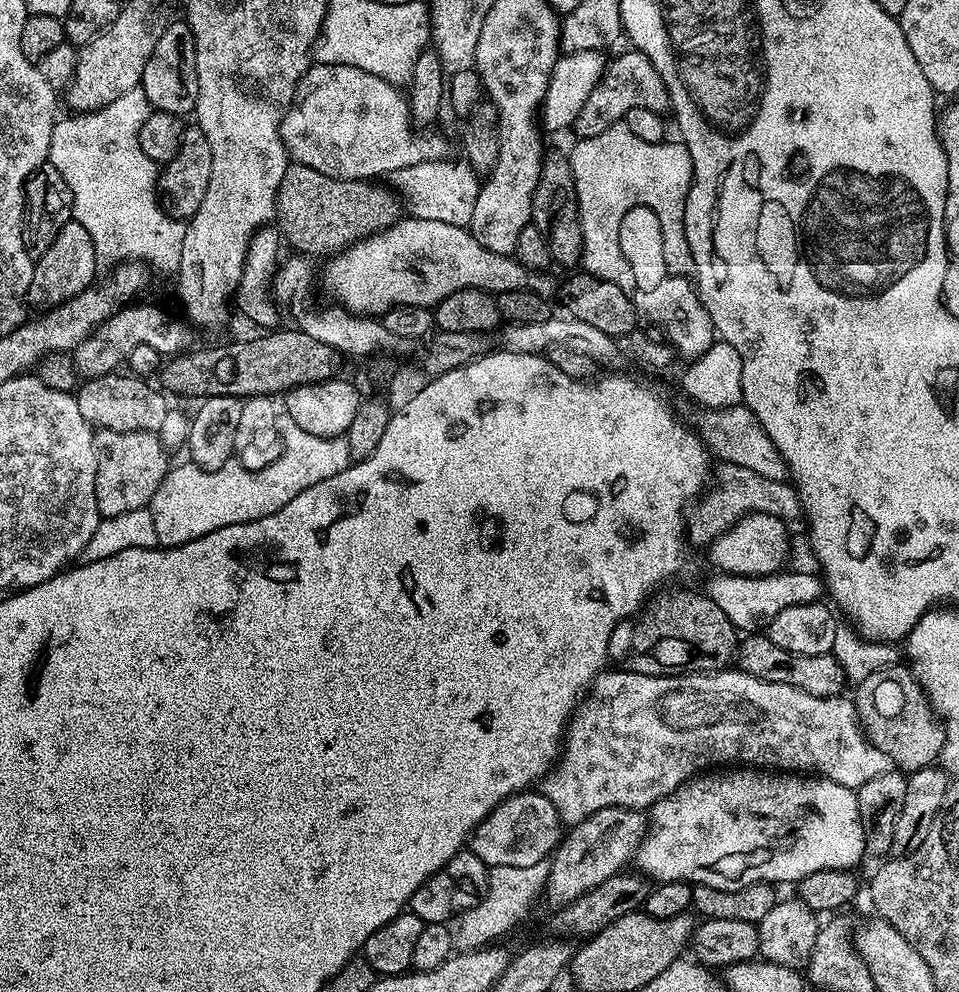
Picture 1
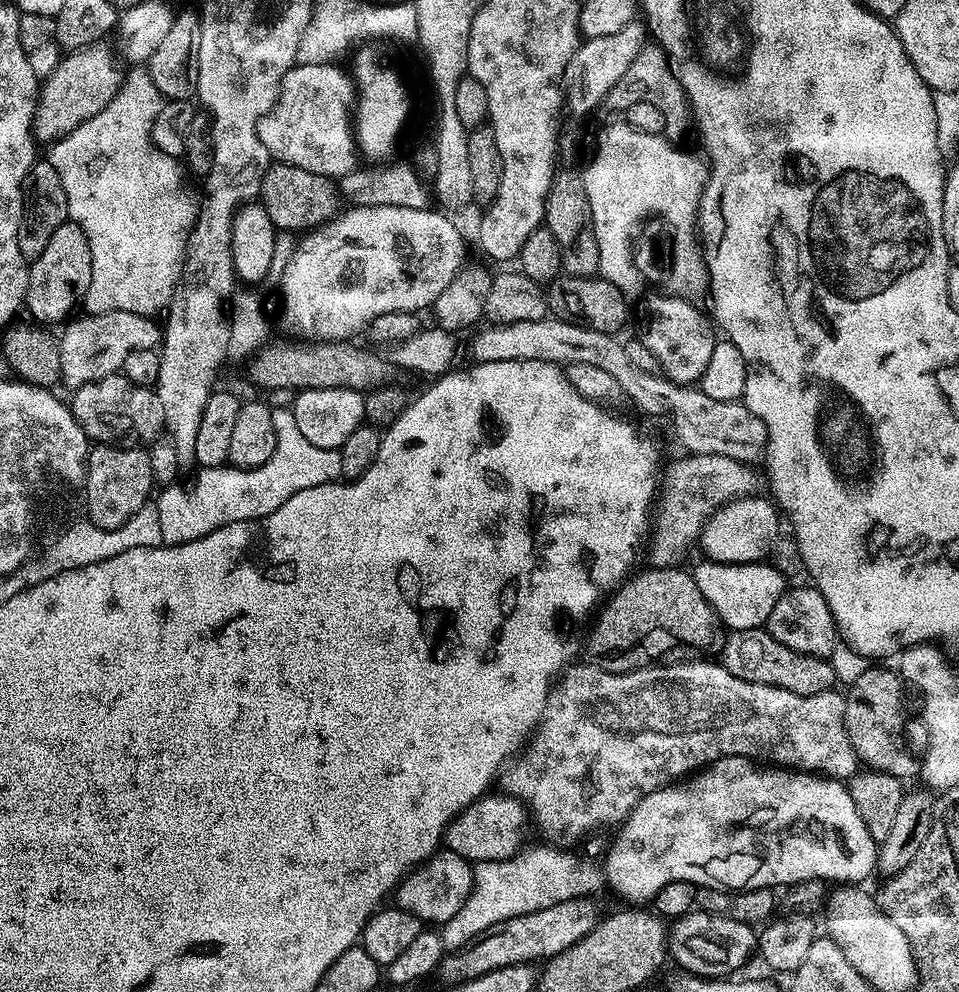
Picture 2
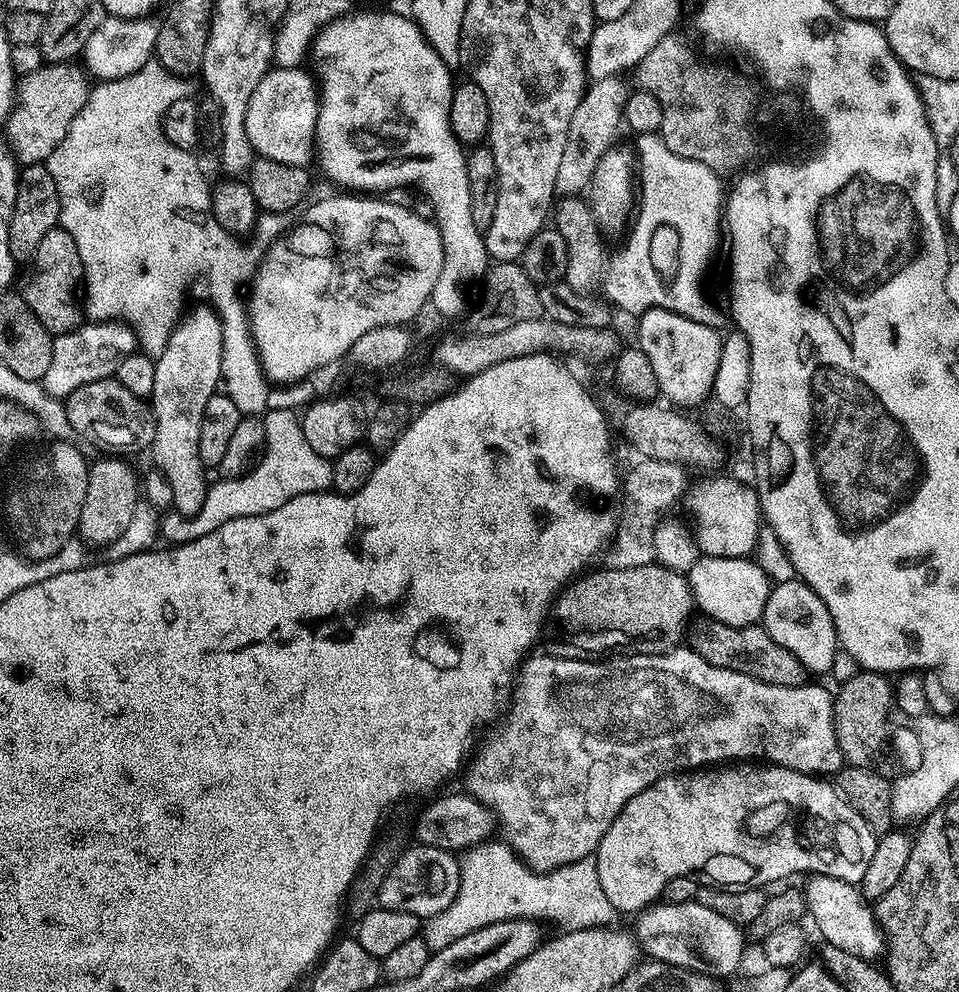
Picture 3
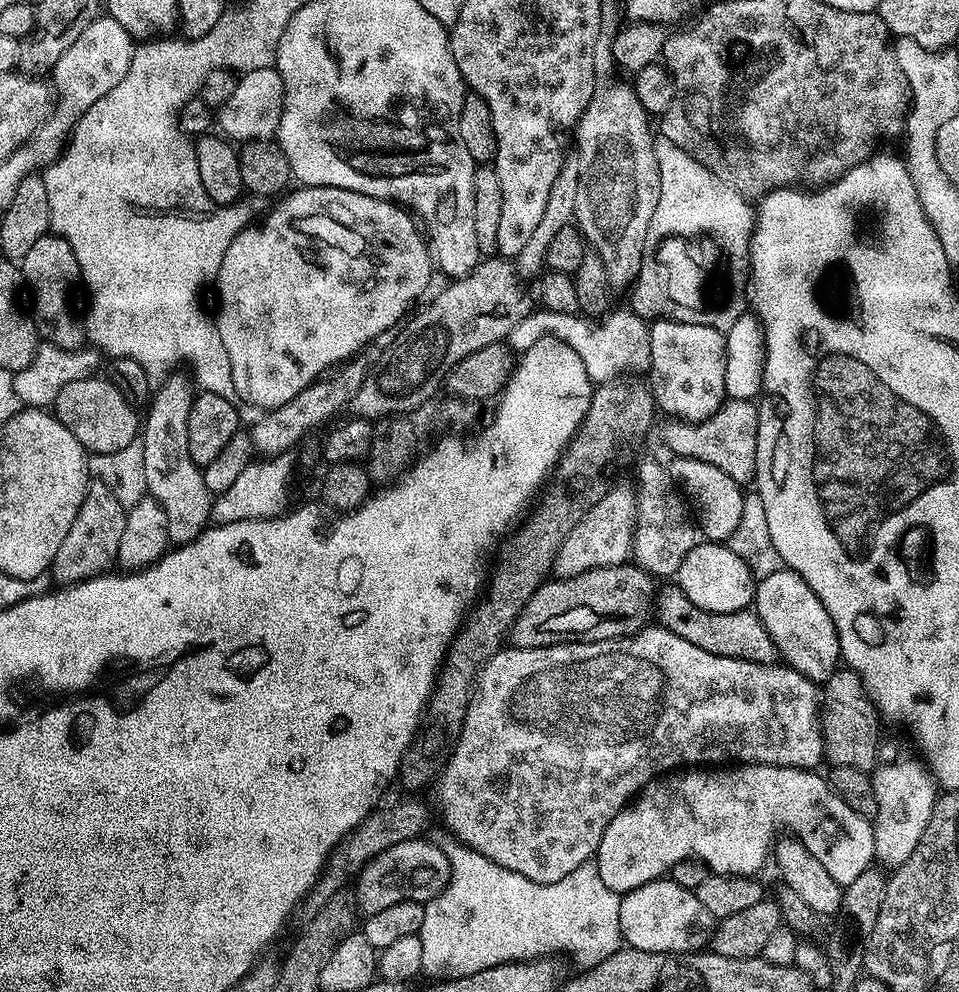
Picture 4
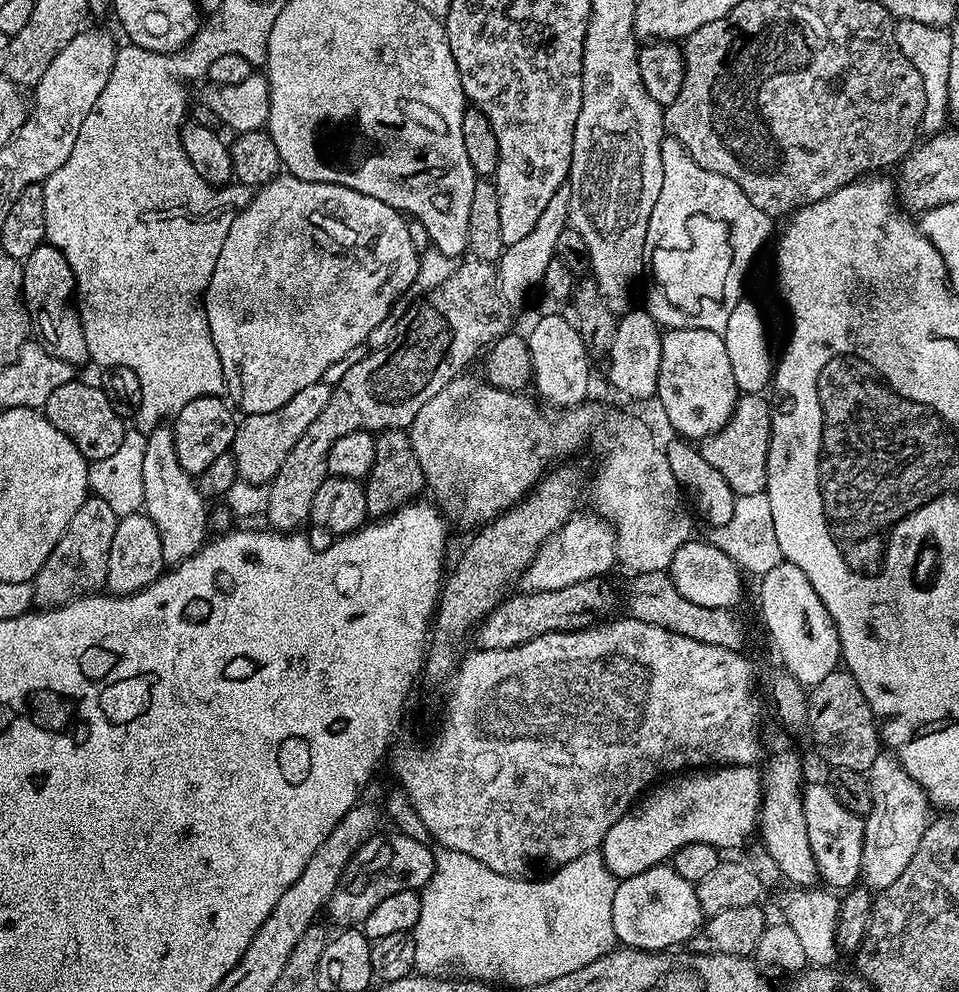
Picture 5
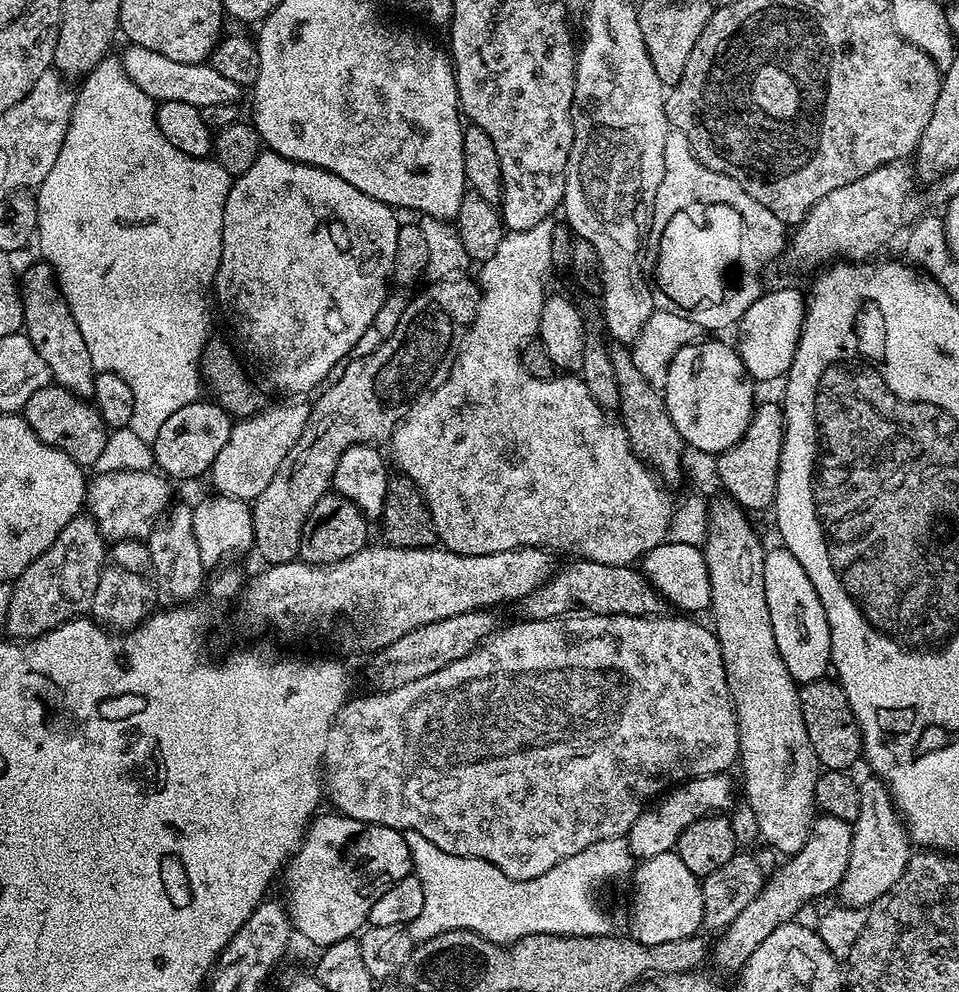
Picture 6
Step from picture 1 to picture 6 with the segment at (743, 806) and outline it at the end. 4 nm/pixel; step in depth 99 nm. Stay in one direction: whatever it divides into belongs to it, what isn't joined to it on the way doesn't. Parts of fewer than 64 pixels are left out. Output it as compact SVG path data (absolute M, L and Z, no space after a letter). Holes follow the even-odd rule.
M725 773L714 775L695 776L675 785L667 794L659 797L657 808L645 807L644 811L638 814L635 822L628 827L626 839L628 850L636 858L647 858L654 854L671 851L676 840L687 824L701 817L711 815L727 809L732 802L732 784L730 776ZM817 815L812 821L812 833L806 838L806 842L793 854L787 857L783 862L784 865L776 872L776 877L765 879L764 887L760 893L747 904L745 908L734 918L734 922L730 922L727 928L723 929L720 941L715 941L714 956L716 952L716 964L720 968L733 968L739 970L743 968L745 962L750 958L750 954L754 954L754 950L758 950L758 946L762 942L766 942L766 938L770 938L770 934L774 934L774 930L778 930L778 926L789 923L793 919L792 916L807 900L816 900L819 896L824 896L827 892L835 893L842 880L842 874L846 872L846 862L850 860L850 842L852 841L851 823L842 818L834 818L833 816Z

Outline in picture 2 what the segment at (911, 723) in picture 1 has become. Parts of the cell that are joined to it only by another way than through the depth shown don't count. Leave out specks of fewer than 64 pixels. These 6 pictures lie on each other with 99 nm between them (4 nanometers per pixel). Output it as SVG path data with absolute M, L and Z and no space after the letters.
M869 666L857 681L849 685L844 696L844 725L850 738L850 746L854 746L856 759L865 769L874 772L885 772L891 776L907 777L909 772L913 778L919 777L921 761L912 760L908 764L908 752L904 749L904 688L901 677L891 667L875 668Z

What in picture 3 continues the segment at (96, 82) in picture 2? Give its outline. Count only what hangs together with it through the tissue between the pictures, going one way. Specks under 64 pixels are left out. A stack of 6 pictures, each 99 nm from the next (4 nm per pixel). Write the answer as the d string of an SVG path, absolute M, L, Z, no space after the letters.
M48 62L19 81L12 109L6 119L6 144L17 165L47 162L58 142L66 138L66 130L70 130L70 122L74 122L78 110L82 110L86 99L86 76L79 67L72 67L76 66L68 62Z

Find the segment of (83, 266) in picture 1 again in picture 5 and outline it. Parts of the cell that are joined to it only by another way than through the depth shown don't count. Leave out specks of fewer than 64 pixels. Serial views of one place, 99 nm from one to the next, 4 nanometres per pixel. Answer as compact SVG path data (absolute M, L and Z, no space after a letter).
M42 243L22 262L22 286L24 305L28 307L28 316L32 319L35 339L54 358L62 358L73 366L89 363L86 350L86 334L82 334L82 322L74 303L76 279L66 262L66 254L53 244Z

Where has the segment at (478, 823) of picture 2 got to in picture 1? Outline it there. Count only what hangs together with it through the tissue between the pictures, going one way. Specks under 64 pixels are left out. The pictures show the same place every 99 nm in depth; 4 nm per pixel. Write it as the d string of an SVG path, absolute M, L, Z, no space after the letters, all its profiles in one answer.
M525 790L503 800L472 831L470 851L482 858L489 869L498 866L534 866L545 863L560 845L561 839L562 821L550 798L546 798L540 790Z

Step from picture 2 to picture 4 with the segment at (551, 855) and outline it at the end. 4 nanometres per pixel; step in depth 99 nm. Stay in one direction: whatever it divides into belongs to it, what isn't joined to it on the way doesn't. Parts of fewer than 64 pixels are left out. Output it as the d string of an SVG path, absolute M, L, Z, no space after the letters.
M447 830L434 832L430 836L431 843L438 845L442 854L446 854L450 878L442 894L424 905L424 917L418 935L422 942L422 966L425 973L436 976L439 972L448 972L444 974L469 976L478 970L486 970L499 964L538 960L551 957L551 952L568 951L574 952L584 966L591 966L601 964L606 958L610 958L610 954L620 951L622 896L621 893L610 890L606 882L602 882L602 874L598 874L595 862L578 866L578 870L566 874L566 878L561 878L559 882L539 884L530 882L530 878L522 878L522 874L514 874L514 870L498 866L498 862L466 846Z

